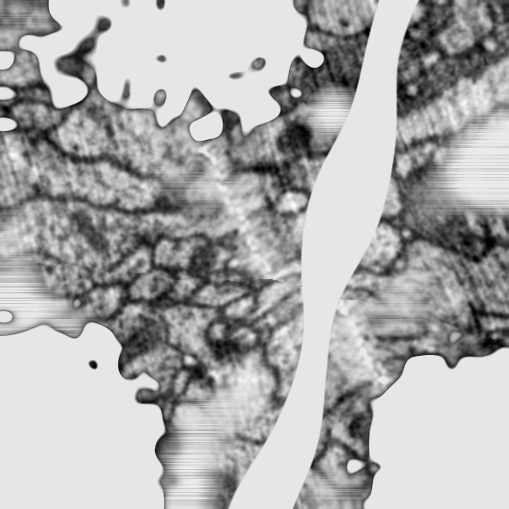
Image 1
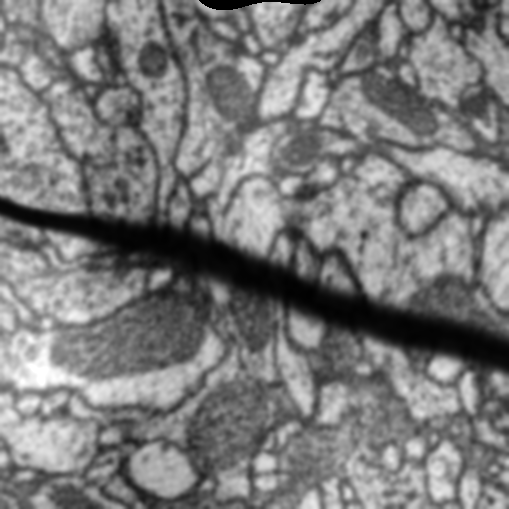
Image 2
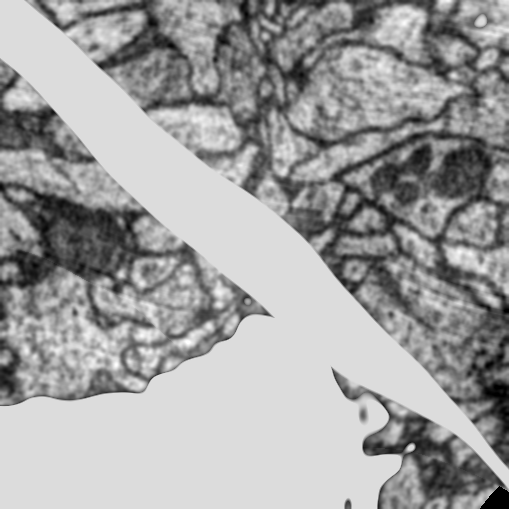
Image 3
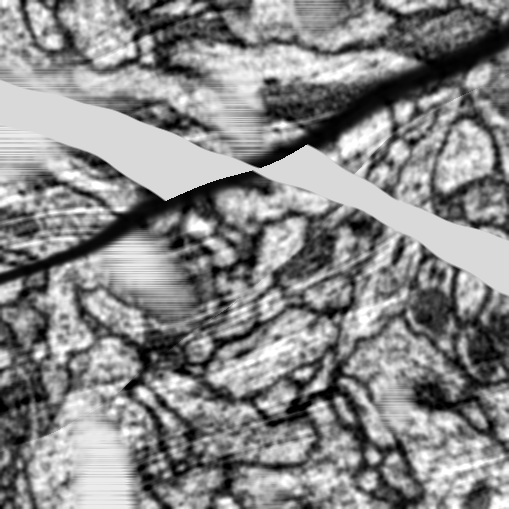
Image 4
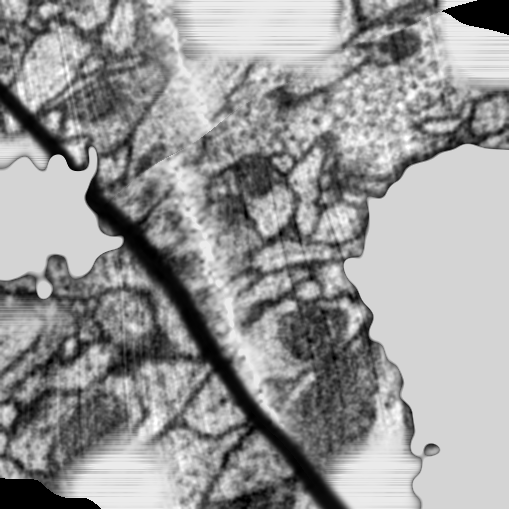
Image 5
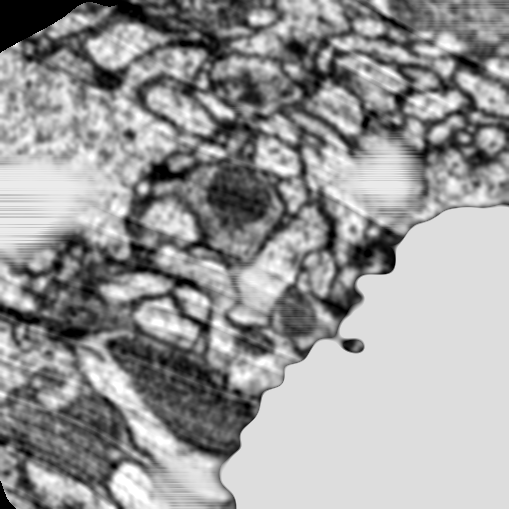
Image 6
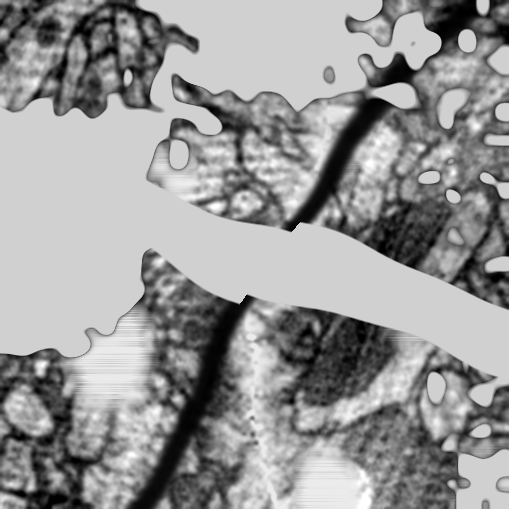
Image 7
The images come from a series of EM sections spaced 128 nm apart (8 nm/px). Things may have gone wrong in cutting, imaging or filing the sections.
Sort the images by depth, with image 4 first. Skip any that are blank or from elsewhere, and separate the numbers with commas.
4, 6, 7, 5, 2, 1, 3

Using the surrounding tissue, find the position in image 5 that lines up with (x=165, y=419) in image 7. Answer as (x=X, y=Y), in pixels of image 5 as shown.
(x=298, y=154)

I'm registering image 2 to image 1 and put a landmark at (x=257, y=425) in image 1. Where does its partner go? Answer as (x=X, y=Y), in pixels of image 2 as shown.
(x=395, y=184)

